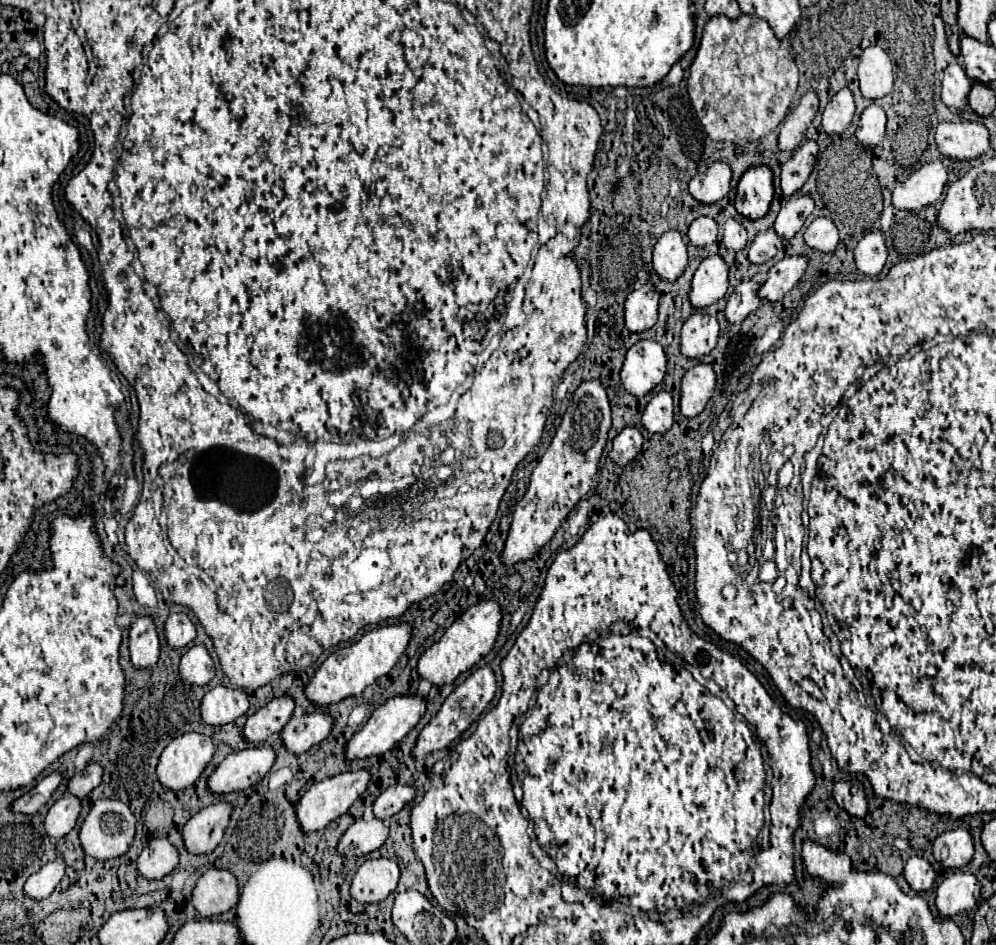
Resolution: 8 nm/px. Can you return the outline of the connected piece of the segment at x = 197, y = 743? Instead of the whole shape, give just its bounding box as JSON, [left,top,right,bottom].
[156,733,214,791]

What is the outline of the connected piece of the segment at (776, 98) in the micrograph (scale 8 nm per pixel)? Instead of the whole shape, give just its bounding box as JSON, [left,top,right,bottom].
[688,15,798,147]

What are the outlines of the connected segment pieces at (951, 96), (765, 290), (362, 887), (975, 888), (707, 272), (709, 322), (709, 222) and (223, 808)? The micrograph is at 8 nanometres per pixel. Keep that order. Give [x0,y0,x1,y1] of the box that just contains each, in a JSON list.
[[942,63,972,113],[760,257,808,303],[350,859,398,903],[936,871,980,919],[688,255,728,309],[680,311,718,359],[688,217,718,247],[182,803,232,855]]

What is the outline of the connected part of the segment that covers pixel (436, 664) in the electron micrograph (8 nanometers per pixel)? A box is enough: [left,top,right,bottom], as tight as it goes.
[418,599,502,687]

